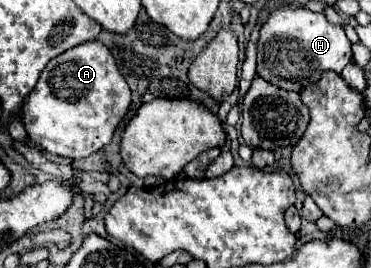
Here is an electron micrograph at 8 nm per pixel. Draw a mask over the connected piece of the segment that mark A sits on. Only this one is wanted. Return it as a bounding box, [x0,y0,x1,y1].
[22,41,130,159]

